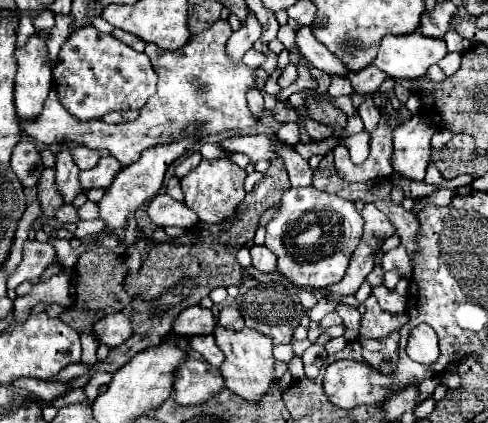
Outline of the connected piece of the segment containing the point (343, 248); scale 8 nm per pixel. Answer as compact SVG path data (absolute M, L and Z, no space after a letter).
M312 186L308 188L290 188L284 192L280 200L280 210L274 214L274 218L266 224L266 246L278 256L278 270L288 276L298 286L310 286L310 288L326 288L336 282L340 282L346 274L350 256L360 242L362 236L362 216L356 212L354 202L342 200L340 196L320 192Z

